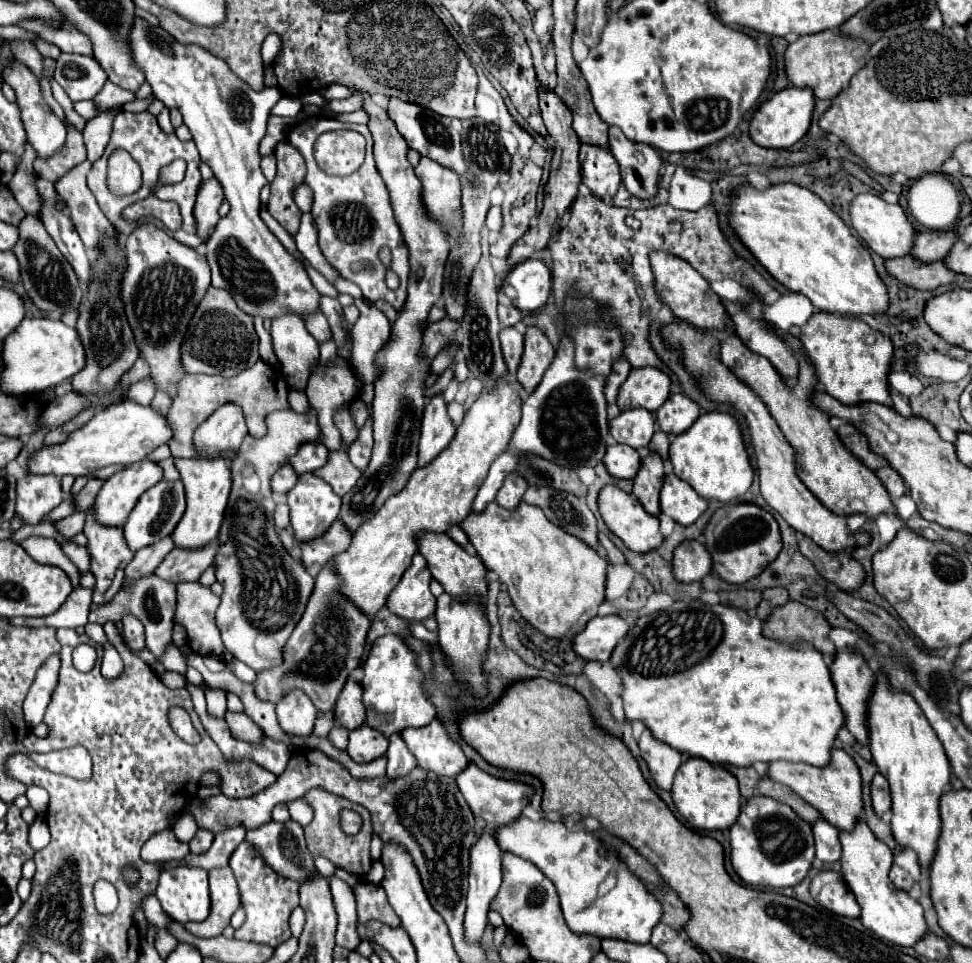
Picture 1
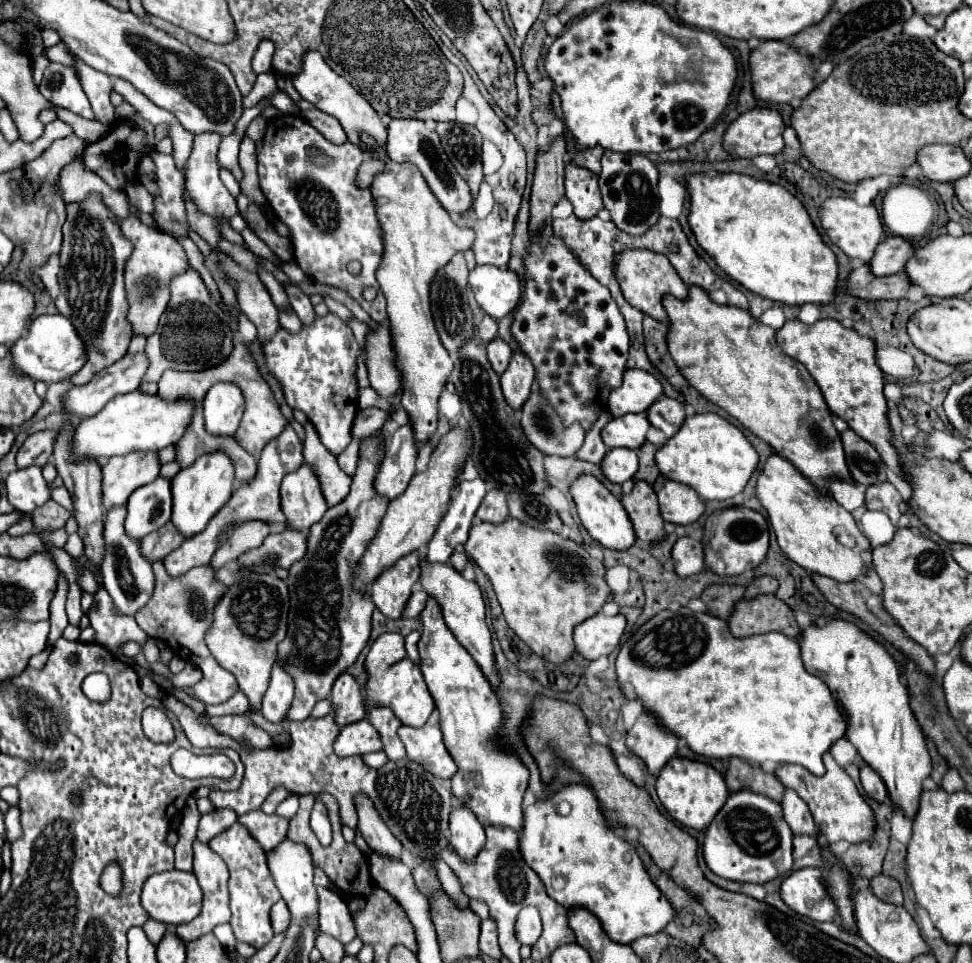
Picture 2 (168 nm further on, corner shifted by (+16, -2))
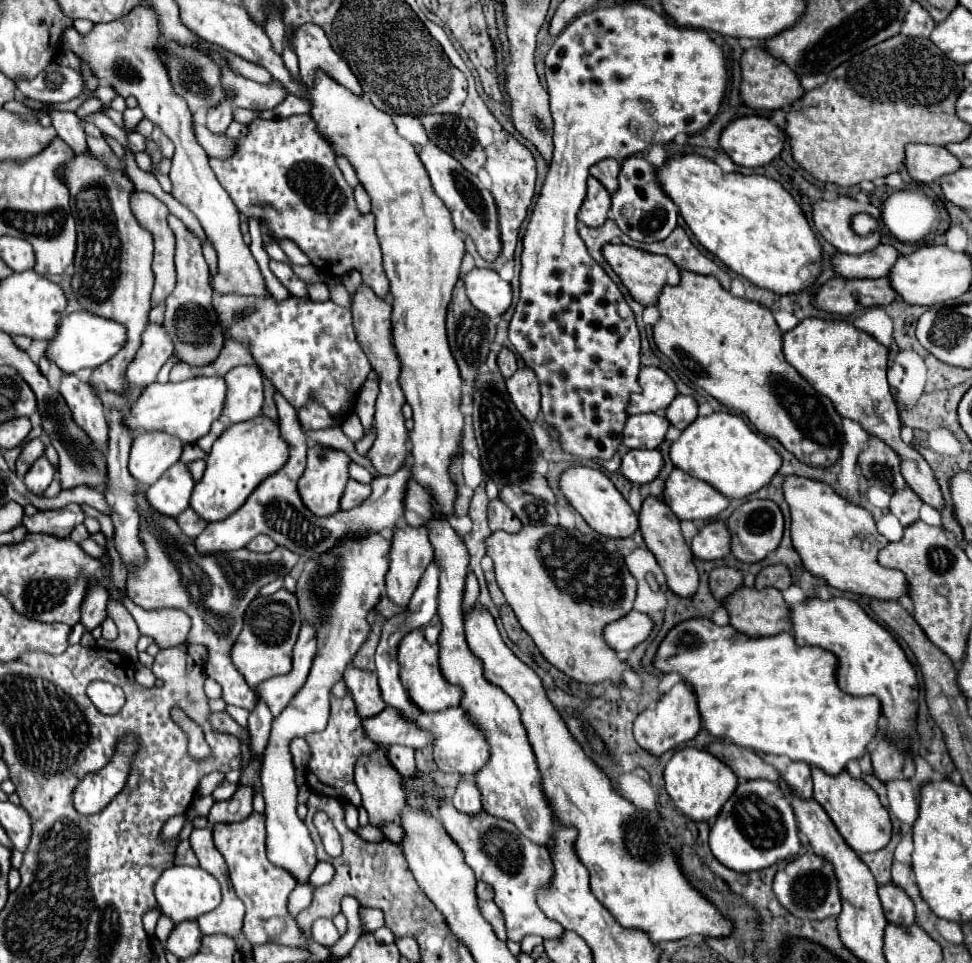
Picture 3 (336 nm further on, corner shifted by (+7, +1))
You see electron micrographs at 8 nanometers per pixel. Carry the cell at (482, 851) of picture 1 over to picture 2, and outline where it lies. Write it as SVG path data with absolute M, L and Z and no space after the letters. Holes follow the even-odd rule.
M464 805L452 809L450 833L450 845L464 861L472 861L486 841L484 827L480 825L480 821L476 821L476 815Z

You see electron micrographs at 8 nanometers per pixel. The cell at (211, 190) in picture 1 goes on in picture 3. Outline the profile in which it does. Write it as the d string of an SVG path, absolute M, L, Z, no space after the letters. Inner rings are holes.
M223 102L221 106L213 108L207 112L207 128L213 134L225 134L229 124L233 122L233 112L231 112L231 102Z

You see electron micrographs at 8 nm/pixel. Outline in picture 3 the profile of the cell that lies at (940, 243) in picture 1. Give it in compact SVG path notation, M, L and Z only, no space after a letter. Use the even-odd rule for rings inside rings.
M879 244L877 248L853 256L853 254L837 254L833 258L833 266L837 274L849 278L881 278L887 276L893 264L897 262L899 252L889 244Z

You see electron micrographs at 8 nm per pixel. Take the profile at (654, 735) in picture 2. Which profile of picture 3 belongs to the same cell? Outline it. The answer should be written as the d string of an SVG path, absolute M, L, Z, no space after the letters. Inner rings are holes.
M677 682L669 692L665 692L653 708L643 710L633 726L633 734L637 744L653 756L663 756L669 750L679 748L683 742L691 740L701 728L701 720L697 718L697 700L685 682Z

